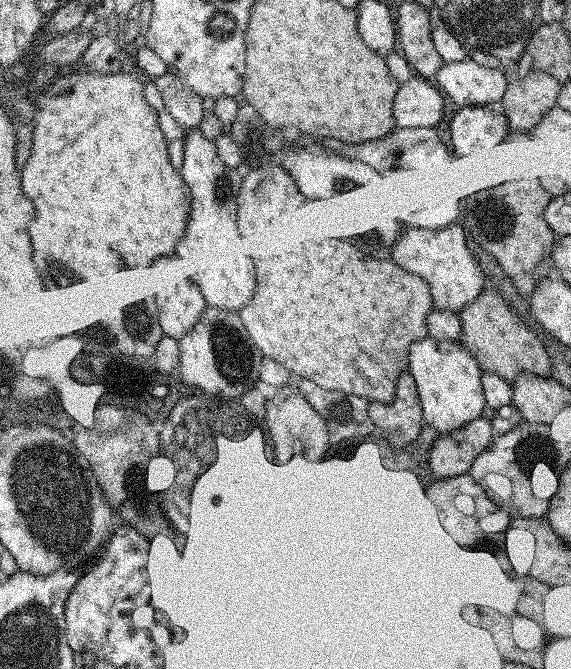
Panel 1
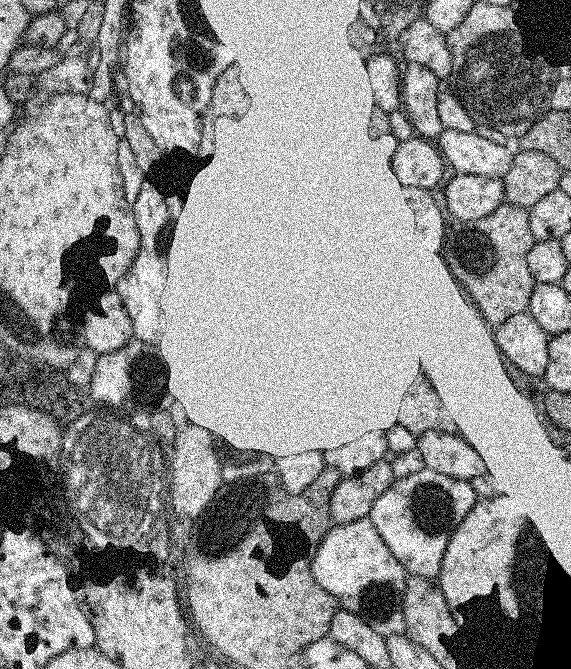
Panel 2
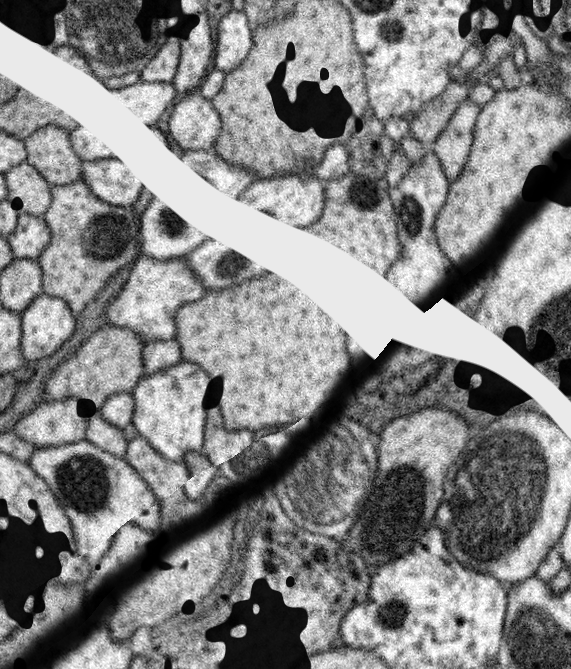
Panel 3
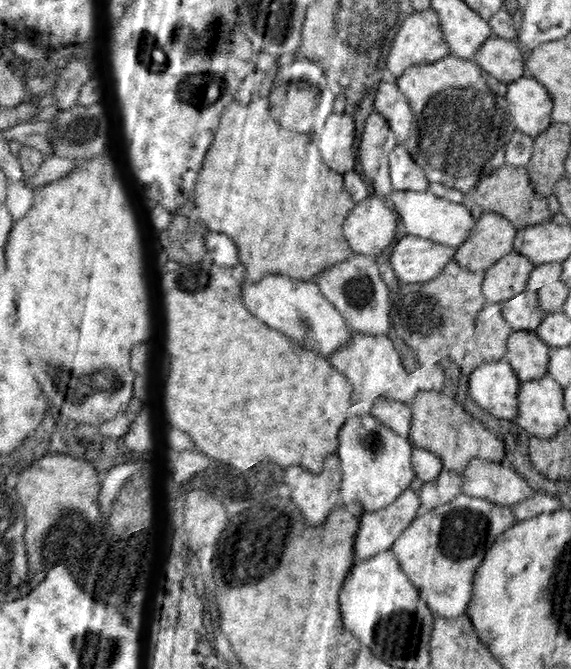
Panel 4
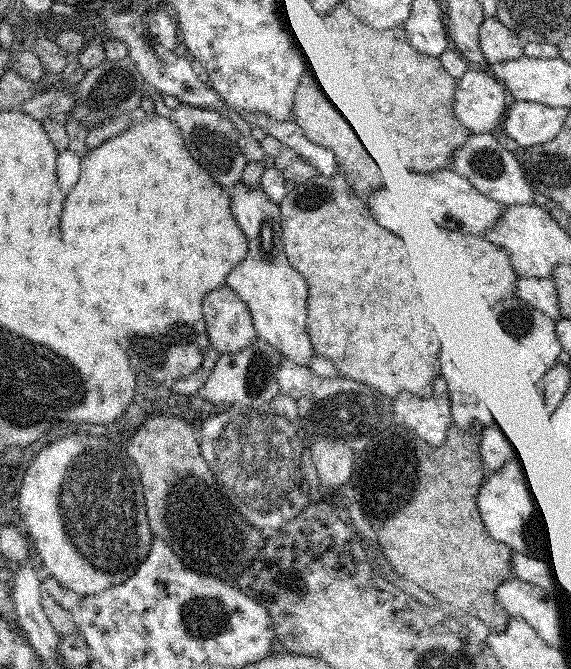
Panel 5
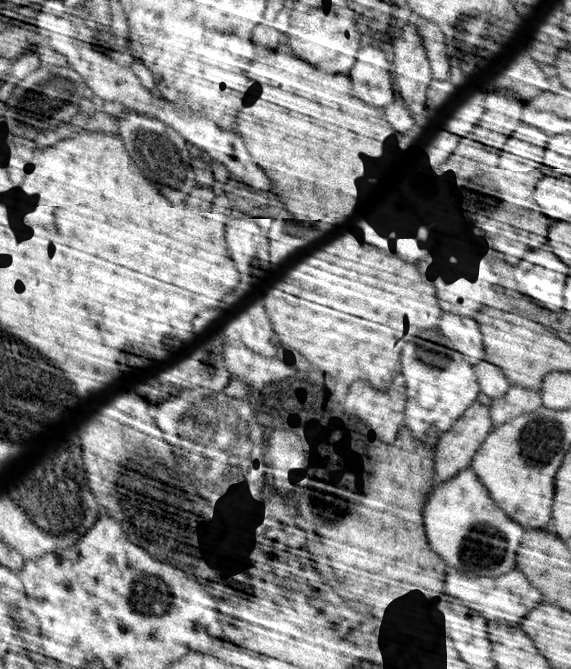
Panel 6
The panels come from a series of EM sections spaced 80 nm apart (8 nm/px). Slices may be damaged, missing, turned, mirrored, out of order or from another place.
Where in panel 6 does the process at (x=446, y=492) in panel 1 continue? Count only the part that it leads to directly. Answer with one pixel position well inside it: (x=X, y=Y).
(x=463, y=524)

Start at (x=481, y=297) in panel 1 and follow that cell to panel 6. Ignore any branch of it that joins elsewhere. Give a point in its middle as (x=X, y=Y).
(x=524, y=352)

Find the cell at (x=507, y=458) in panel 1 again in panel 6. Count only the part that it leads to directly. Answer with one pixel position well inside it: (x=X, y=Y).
(x=517, y=462)

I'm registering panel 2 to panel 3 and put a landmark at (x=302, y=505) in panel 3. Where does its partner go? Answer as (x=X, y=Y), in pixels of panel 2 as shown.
(x=134, y=523)

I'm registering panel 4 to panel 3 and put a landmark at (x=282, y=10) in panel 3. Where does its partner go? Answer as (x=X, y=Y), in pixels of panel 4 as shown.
(x=289, y=110)

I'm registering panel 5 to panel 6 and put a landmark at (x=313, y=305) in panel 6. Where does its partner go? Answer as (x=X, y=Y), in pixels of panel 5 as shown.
(x=362, y=317)

